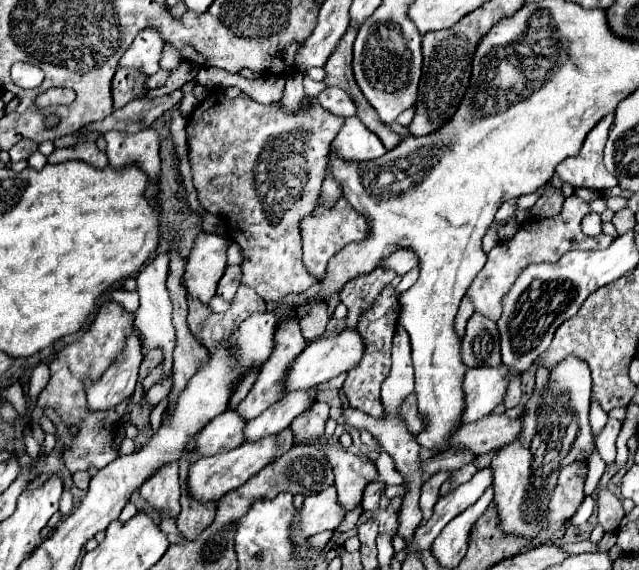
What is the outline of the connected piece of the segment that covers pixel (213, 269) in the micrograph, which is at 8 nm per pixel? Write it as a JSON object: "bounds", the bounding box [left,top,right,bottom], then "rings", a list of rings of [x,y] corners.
{"bounds":[183,232,231,306],"rings":[[[201,232],[187,258],[183,284],[187,288],[187,294],[197,298],[205,306],[215,296],[217,284],[227,266],[225,250],[229,244],[231,240],[225,236]]]}

